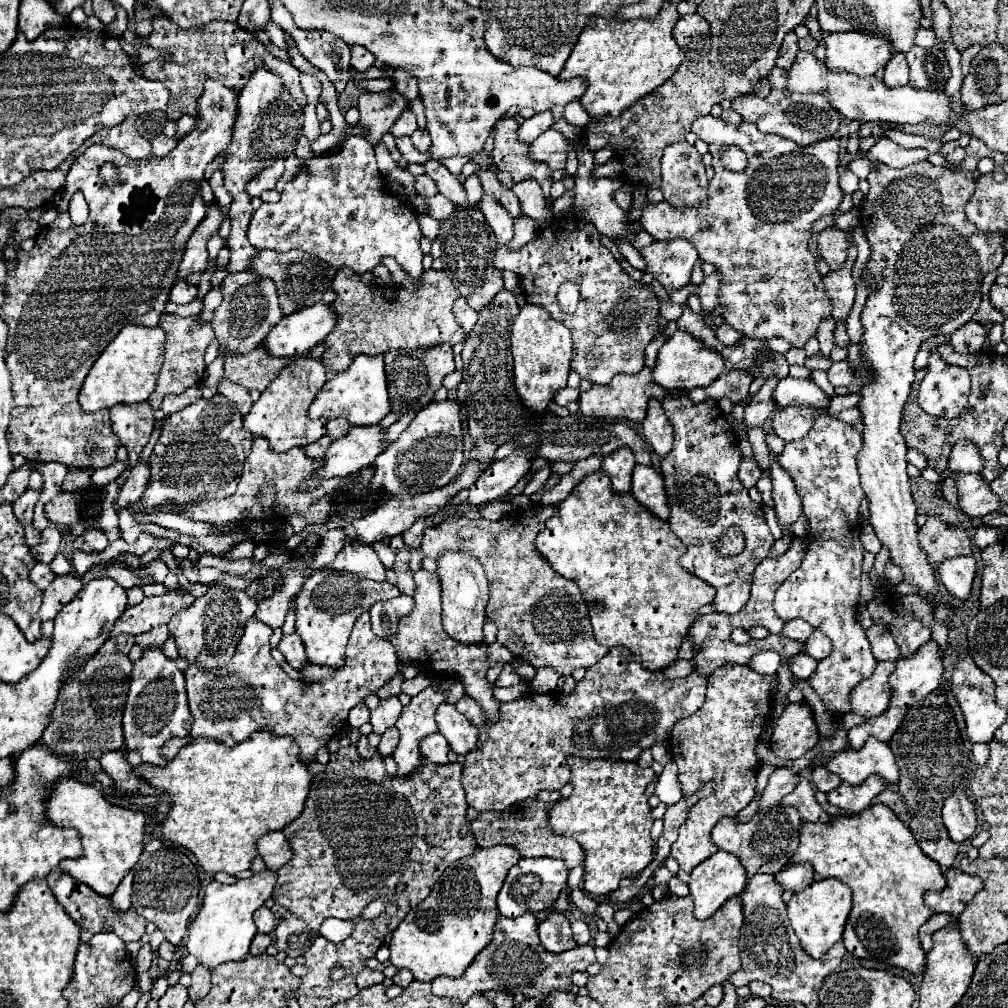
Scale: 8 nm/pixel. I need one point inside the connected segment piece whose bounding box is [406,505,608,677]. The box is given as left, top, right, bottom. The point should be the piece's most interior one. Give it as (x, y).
(543, 618)

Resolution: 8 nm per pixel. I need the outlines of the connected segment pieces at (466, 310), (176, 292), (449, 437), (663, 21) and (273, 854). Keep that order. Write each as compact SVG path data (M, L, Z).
M464 297L456 299L456 305L454 305L454 315L456 315L456 321L460 323L460 327L464 329L466 335L472 333L476 321L478 321L478 313L474 309L468 307L468 303L464 301Z
M178 279L178 281L174 283L174 287L170 289L168 299L170 299L172 303L186 305L186 303L190 303L190 301L194 301L194 299L196 299L196 291L198 291L198 289L196 289L194 285L186 283L184 279Z
M432 401L416 413L414 421L400 433L400 437L376 457L376 473L370 481L372 489L384 489L392 495L420 495L448 485L462 469L462 427L460 407L456 401Z
M668 1L668 5L664 5L660 15L654 19L616 21L592 17L586 23L558 77L584 77L588 87L580 97L580 103L588 111L590 119L596 121L600 117L620 115L624 109L658 89L674 75L678 65L686 61L672 37L672 27L676 25L678 17L676 5Z
M270 831L270 833L262 835L256 841L256 849L258 849L258 857L264 859L266 867L274 869L274 871L278 871L292 857L288 839L284 837L282 831Z

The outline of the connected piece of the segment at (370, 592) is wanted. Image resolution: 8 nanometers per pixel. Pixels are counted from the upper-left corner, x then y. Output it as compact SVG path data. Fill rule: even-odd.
M318 569L310 577L306 577L302 591L296 595L296 633L302 637L308 653L308 661L314 665L342 667L344 665L344 647L352 633L352 625L378 601L388 601L398 597L400 591L390 583L374 583L368 579L360 579L354 573Z

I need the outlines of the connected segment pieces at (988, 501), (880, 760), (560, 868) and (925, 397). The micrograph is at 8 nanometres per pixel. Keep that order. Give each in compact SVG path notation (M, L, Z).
M960 473L956 483L960 491L960 507L968 517L982 517L1000 509L1000 497L990 489L990 483L980 473Z
M868 737L864 747L860 749L848 747L844 751L834 753L830 759L824 755L818 755L810 769L818 765L830 769L832 773L836 773L842 781L850 785L860 785L872 773L878 773L888 783L898 781L898 767L894 761L894 753L888 747L888 743L876 737Z
M536 857L536 859L520 859L510 871L508 877L498 893L498 909L506 917L518 917L526 911L544 911L558 899L558 893L566 887L568 869L564 861L550 859L550 857Z
M932 351L928 373L918 389L918 405L936 417L956 417L970 397L970 375L962 367L948 365Z

